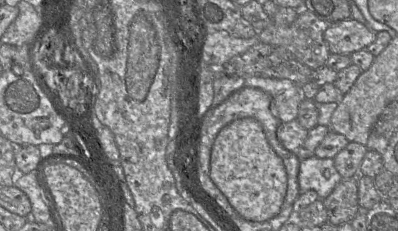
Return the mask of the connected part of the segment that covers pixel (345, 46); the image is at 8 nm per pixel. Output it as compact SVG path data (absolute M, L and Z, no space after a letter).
M355 19L329 24L324 31L324 40L332 54L347 54L365 49L376 38L376 32Z

